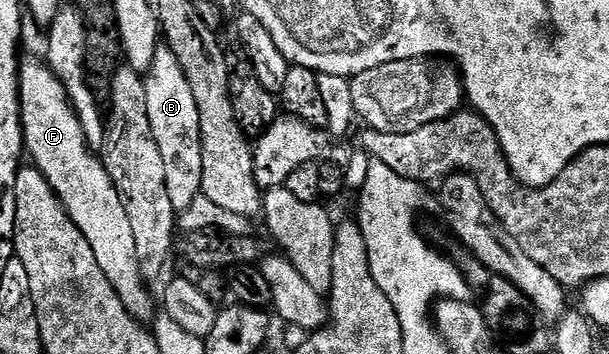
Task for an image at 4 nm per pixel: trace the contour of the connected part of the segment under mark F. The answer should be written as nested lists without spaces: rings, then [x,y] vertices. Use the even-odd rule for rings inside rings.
[[[43,61],[28,62],[18,70],[18,101],[20,104],[20,124],[24,128],[24,148],[27,157],[32,157],[31,165],[44,175],[44,179],[52,191],[64,205],[65,212],[74,220],[81,235],[86,239],[92,253],[98,260],[98,268],[107,274],[113,289],[120,295],[123,305],[136,306],[140,302],[139,294],[143,292],[145,281],[140,272],[140,257],[134,248],[134,232],[130,228],[130,220],[120,200],[120,193],[115,190],[110,176],[107,174],[99,157],[89,146],[82,124],[68,103],[68,94],[64,85],[53,76]]]

